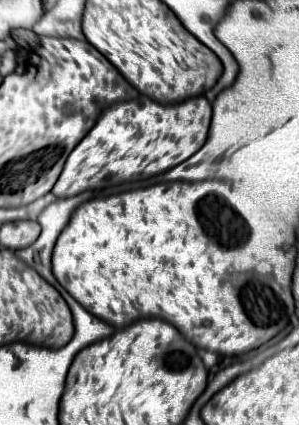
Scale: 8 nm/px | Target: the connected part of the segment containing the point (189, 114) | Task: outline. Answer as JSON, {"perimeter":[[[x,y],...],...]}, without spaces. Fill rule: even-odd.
{"perimeter":[[[147,96],[109,106],[93,130],[69,154],[57,184],[51,194],[67,198],[85,192],[117,186],[133,179],[139,173],[152,177],[181,164],[195,154],[207,140],[211,122],[211,104],[205,96],[189,98],[181,104],[163,106]],[[181,156],[181,160],[175,160]]]}

